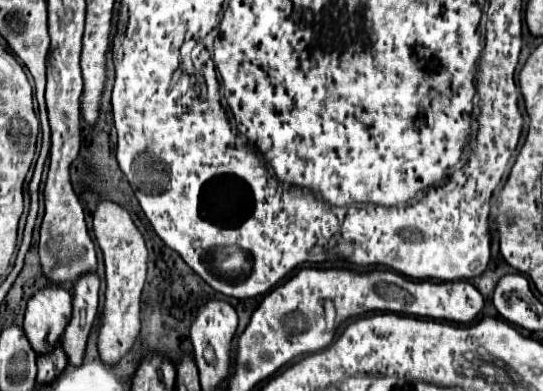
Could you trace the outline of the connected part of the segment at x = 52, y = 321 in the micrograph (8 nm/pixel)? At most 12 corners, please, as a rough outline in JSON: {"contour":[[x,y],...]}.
{"contour":[[58,285],[38,291],[24,317],[36,353],[58,345],[72,297]]}

